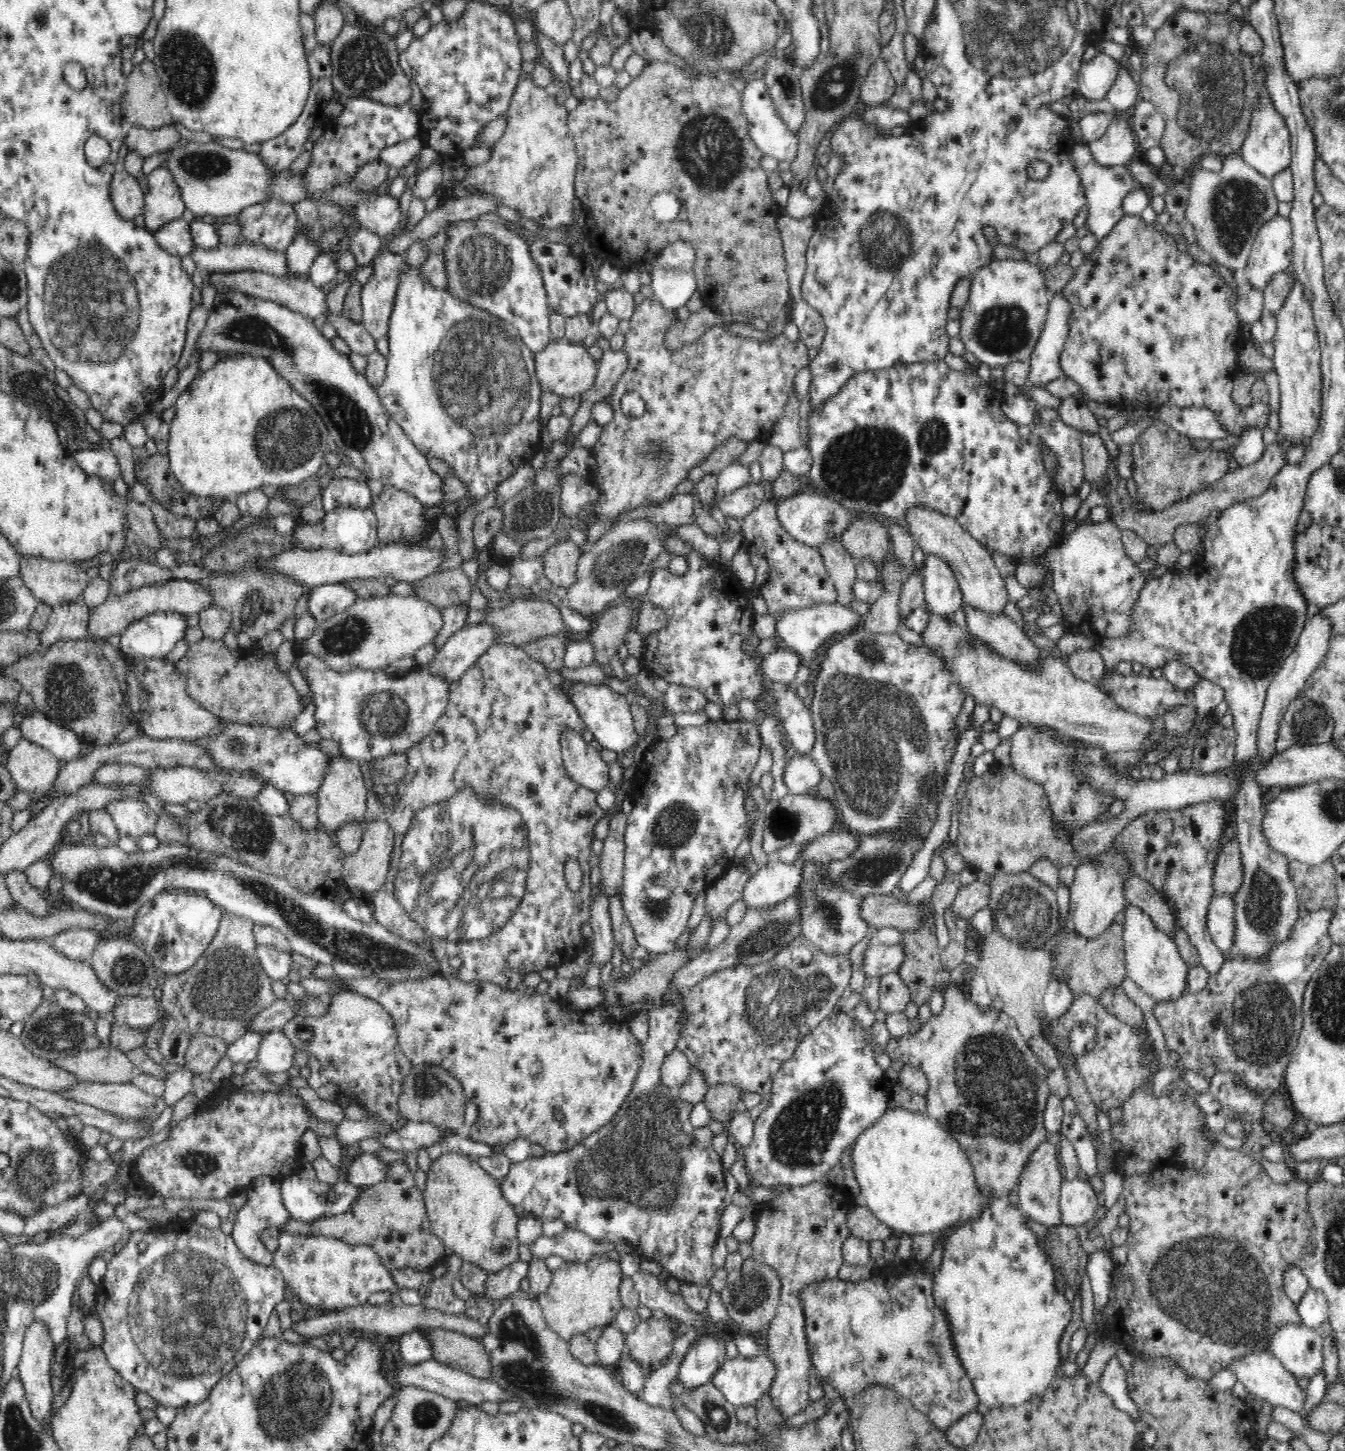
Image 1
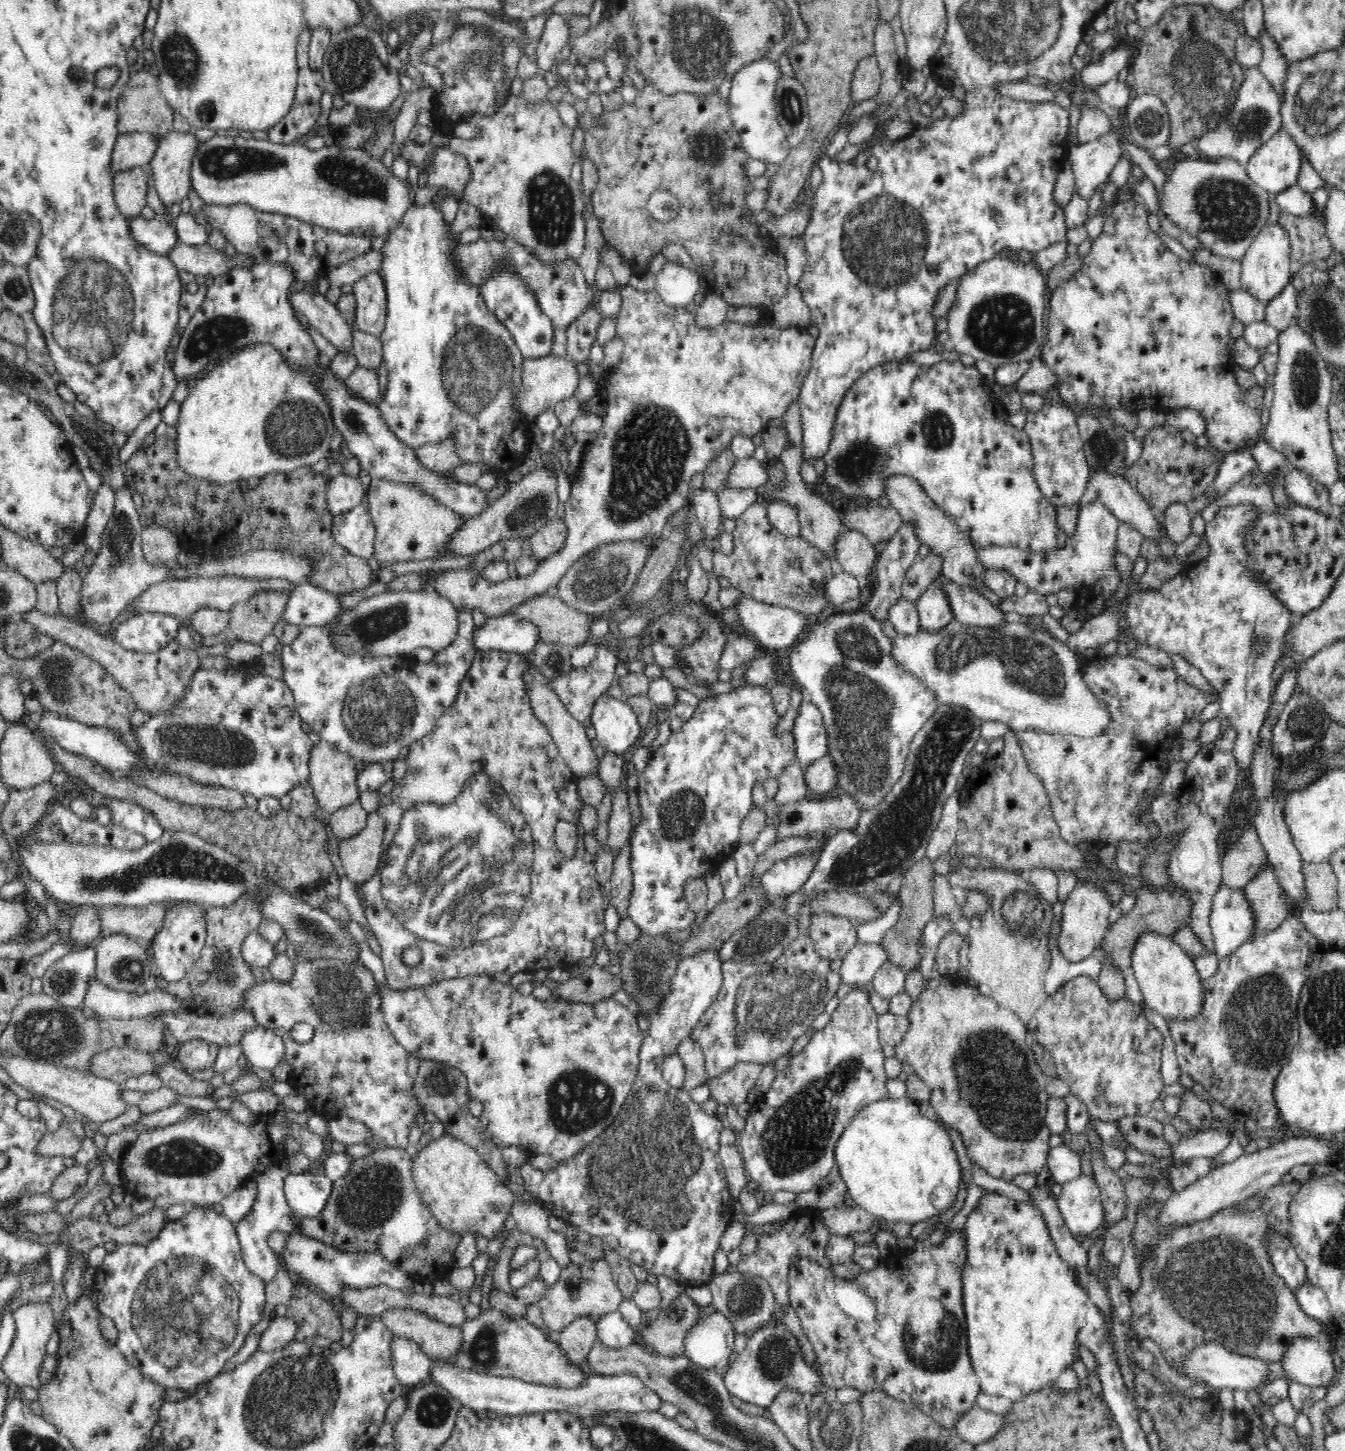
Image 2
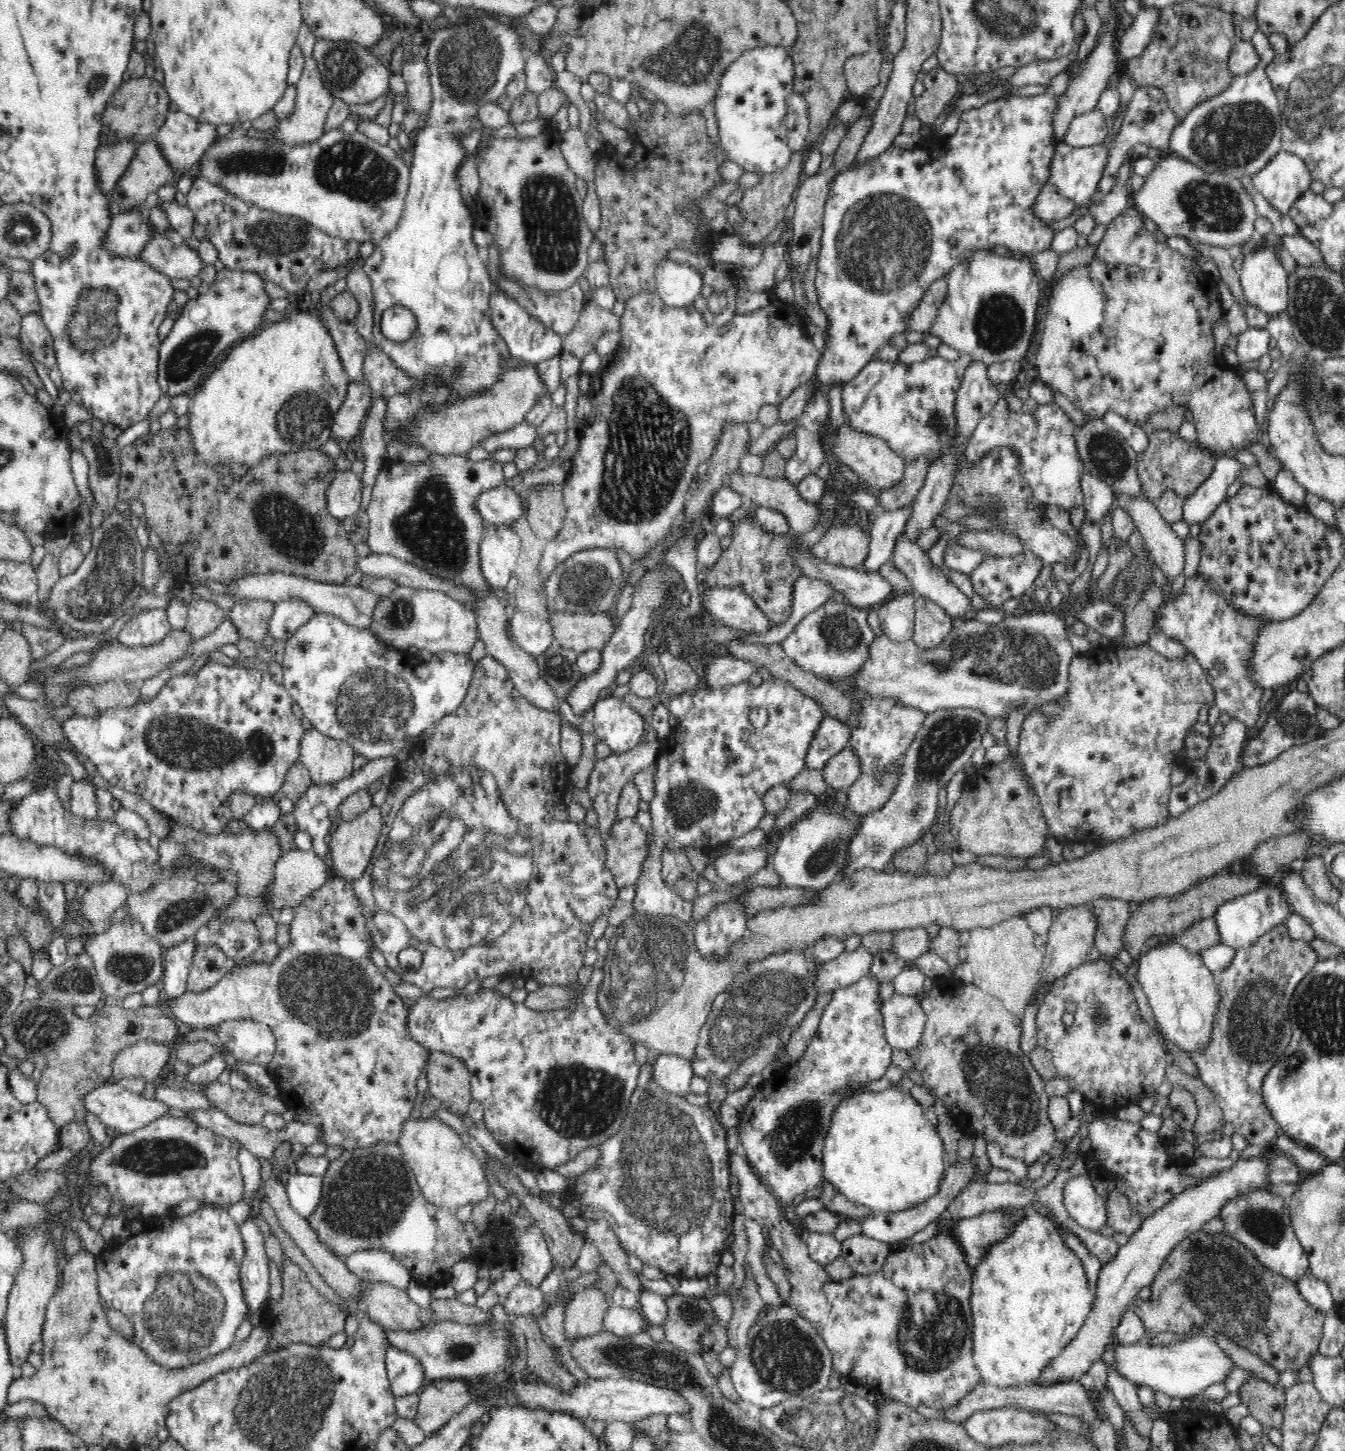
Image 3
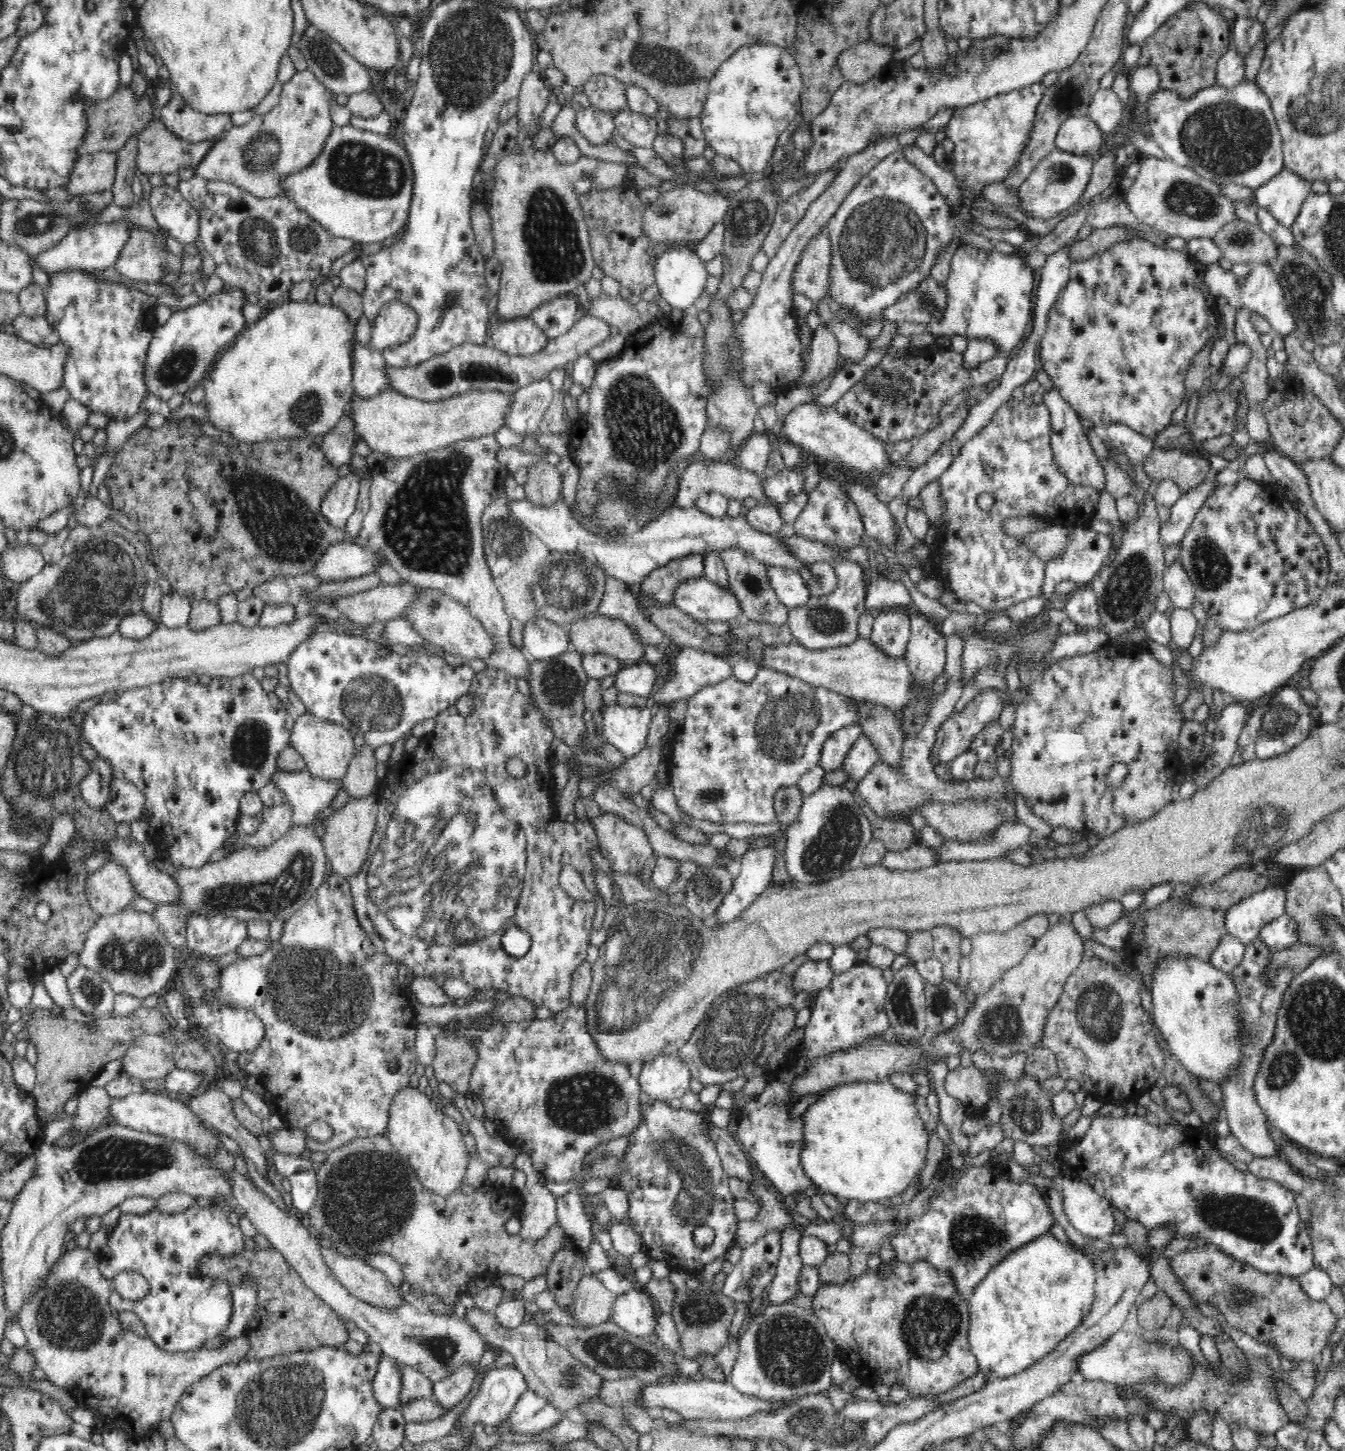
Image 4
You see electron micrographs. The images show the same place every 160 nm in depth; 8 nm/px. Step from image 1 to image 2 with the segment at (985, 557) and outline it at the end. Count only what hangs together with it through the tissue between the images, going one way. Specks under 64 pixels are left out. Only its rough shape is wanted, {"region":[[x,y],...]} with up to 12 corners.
{"region":[[888,475],[884,492],[941,572],[974,591],[977,546],[915,478]]}

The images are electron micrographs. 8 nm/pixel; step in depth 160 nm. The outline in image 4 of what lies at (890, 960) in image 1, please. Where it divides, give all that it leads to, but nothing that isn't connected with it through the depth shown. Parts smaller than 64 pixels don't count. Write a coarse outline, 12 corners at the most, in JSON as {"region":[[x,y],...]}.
{"region":[[808,959],[791,976],[796,990],[824,990],[834,976],[829,960]]}

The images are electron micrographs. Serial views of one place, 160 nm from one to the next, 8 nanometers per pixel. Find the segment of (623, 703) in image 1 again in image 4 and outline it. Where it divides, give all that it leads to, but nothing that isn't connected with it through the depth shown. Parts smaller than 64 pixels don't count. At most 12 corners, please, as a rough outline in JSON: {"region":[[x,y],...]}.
{"region":[[602,705],[604,740],[624,757],[647,747],[654,711]]}

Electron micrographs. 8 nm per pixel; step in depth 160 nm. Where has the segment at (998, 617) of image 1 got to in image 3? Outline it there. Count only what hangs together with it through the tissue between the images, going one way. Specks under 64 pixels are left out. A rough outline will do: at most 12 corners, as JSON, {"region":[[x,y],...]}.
{"region":[[903,531],[891,560],[917,596],[953,618],[972,621],[978,609]]}

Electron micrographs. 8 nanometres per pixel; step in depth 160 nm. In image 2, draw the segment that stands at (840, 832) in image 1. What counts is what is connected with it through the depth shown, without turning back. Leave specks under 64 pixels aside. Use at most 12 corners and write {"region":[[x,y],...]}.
{"region":[[804,837],[780,838],[756,858],[751,876],[762,876],[778,860],[815,845]]}

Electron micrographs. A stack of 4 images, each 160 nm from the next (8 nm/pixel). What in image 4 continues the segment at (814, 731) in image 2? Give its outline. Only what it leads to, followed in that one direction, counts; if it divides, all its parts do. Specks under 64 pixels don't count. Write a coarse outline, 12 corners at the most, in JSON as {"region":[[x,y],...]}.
{"region":[[860,724],[838,730],[828,740],[819,765],[840,769],[863,734]]}

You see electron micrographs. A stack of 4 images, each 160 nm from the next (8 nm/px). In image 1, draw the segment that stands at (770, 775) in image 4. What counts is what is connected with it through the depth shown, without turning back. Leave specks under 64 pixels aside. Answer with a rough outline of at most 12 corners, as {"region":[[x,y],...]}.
{"region":[[744,720],[678,727],[631,782],[620,893],[674,951],[748,837]]}

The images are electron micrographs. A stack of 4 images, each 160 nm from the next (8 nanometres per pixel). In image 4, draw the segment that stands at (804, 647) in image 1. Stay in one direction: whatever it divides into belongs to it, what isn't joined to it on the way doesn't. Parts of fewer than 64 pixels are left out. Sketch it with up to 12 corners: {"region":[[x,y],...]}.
{"region":[[703,574],[671,592],[678,609],[701,623],[733,622],[739,598]]}

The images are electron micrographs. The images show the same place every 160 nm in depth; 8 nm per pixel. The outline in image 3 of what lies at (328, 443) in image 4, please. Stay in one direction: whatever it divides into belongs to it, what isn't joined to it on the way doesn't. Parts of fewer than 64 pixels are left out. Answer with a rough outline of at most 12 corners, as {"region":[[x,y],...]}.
{"region":[[349,381],[335,414],[332,438],[360,434],[373,392],[368,381]]}

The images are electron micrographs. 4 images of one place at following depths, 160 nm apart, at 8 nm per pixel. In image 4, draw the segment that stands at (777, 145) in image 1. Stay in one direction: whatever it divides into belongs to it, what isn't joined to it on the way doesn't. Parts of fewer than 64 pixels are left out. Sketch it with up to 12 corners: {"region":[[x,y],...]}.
{"region":[[740,47],[709,79],[705,145],[768,172],[801,109],[789,48]]}

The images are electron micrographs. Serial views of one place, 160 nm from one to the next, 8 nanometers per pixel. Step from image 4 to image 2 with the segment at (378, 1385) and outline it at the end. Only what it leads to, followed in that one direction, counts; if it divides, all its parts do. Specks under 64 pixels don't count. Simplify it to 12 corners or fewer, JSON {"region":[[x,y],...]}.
{"region":[[394,1337],[390,1360],[405,1391],[429,1382],[432,1361],[417,1342]]}

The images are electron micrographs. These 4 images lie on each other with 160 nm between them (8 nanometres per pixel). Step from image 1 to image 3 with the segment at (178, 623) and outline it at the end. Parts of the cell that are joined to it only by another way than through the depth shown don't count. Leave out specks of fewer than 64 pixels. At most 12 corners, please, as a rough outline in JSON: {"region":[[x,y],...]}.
{"region":[[147,608],[125,622],[117,640],[149,646],[172,629],[166,611]]}

